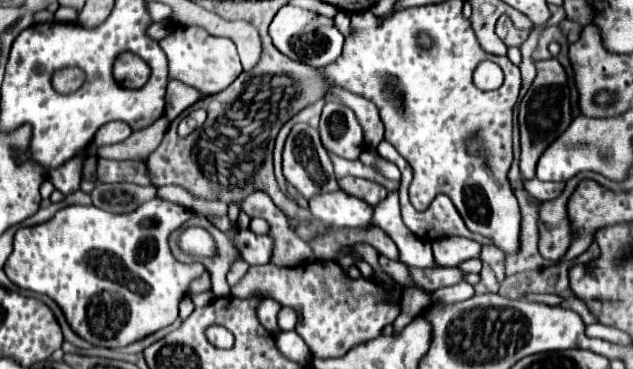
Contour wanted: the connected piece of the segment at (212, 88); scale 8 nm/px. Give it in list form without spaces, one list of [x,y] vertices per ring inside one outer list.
[[[176,27],[166,39],[160,41],[160,47],[168,57],[170,79],[178,79],[190,87],[196,87],[204,95],[226,89],[242,73],[236,45],[226,37],[212,37],[204,29]]]

